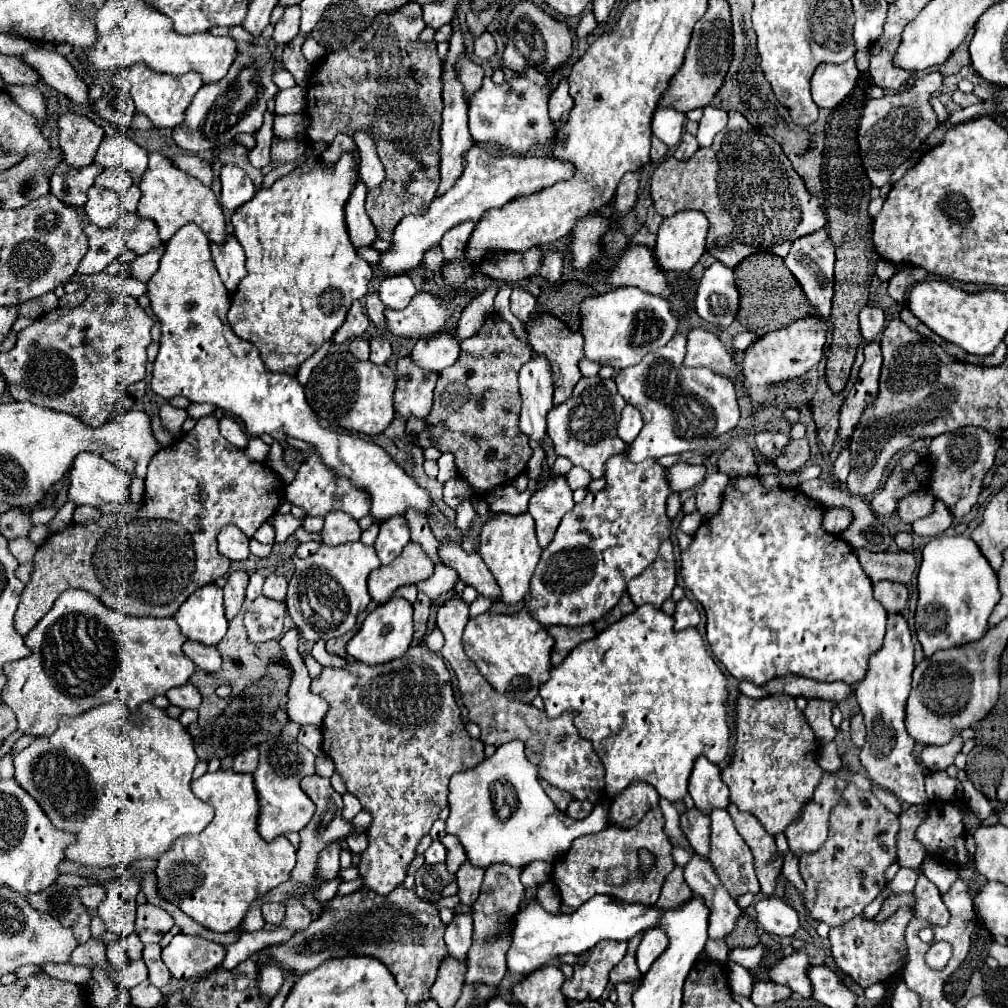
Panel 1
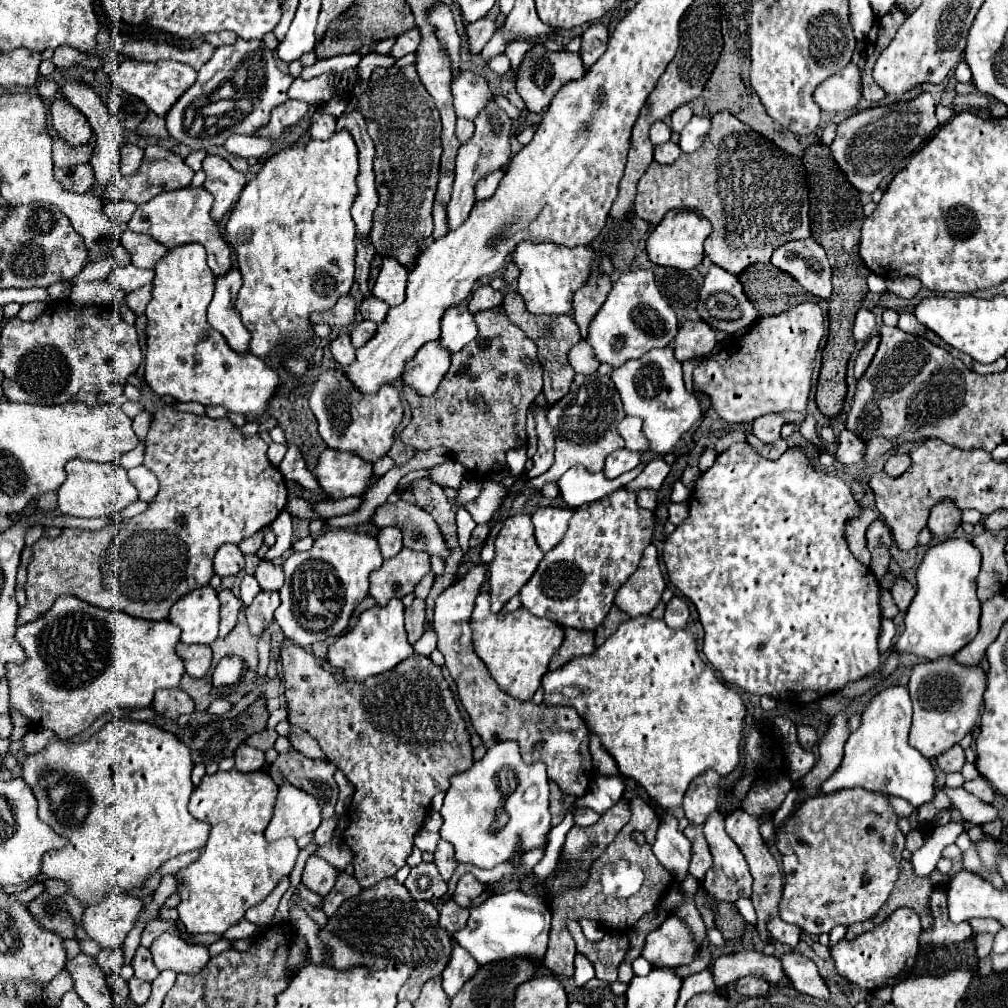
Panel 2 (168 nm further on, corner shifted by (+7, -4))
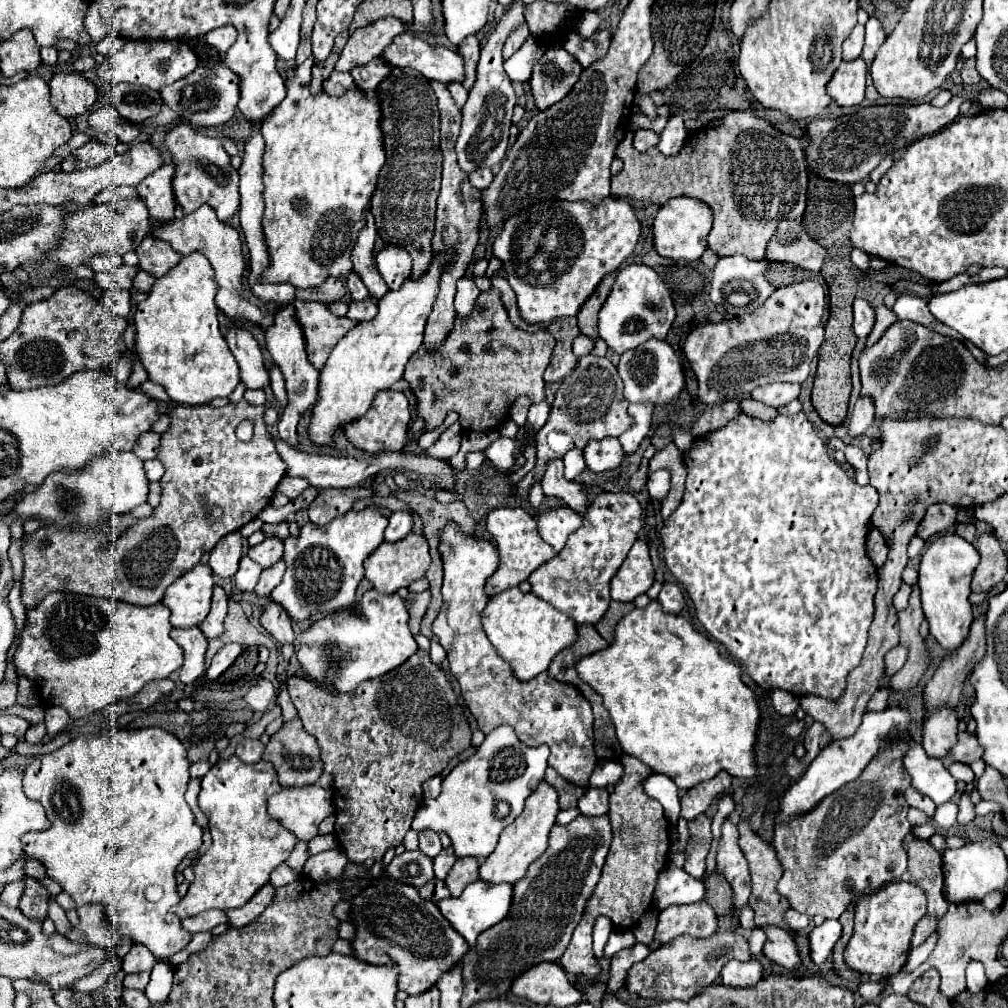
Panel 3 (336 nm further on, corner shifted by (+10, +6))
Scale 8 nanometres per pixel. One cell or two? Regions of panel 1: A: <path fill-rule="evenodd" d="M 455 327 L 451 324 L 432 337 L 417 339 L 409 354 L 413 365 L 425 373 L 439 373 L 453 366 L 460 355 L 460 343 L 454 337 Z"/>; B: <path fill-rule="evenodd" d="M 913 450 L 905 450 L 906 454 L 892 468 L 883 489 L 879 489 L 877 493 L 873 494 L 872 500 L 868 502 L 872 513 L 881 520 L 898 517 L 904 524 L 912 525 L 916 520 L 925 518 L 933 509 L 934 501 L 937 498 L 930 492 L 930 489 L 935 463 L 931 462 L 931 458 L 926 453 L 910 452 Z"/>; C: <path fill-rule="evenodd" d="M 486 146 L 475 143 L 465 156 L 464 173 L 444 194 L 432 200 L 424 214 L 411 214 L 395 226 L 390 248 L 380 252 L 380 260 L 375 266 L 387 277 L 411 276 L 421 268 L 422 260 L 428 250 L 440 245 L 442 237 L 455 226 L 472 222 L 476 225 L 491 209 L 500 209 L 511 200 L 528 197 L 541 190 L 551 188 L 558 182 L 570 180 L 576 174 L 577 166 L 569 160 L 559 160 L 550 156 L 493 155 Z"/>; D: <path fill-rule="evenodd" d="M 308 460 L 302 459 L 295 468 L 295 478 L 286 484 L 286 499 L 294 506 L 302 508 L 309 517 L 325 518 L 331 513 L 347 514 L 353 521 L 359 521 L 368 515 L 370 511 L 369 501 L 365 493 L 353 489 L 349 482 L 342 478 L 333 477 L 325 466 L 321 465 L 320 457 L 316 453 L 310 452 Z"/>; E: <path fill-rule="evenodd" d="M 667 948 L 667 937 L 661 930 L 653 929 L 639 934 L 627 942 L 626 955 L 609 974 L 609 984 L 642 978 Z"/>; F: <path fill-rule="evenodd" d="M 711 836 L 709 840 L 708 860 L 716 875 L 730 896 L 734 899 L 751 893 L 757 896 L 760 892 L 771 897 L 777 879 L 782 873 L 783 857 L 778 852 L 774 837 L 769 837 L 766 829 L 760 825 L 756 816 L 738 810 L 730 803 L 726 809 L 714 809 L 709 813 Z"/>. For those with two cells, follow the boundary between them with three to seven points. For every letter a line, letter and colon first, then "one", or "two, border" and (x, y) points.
A: one
B: two, border (929, 492), (913, 492), (905, 497), (896, 508), (896, 516)
C: one
D: one
E: two, border (643, 934), (634, 954), (635, 964), (642, 974)
F: two, border (724, 809), (728, 812), (735, 830), (753, 856), (754, 873), (761, 891)

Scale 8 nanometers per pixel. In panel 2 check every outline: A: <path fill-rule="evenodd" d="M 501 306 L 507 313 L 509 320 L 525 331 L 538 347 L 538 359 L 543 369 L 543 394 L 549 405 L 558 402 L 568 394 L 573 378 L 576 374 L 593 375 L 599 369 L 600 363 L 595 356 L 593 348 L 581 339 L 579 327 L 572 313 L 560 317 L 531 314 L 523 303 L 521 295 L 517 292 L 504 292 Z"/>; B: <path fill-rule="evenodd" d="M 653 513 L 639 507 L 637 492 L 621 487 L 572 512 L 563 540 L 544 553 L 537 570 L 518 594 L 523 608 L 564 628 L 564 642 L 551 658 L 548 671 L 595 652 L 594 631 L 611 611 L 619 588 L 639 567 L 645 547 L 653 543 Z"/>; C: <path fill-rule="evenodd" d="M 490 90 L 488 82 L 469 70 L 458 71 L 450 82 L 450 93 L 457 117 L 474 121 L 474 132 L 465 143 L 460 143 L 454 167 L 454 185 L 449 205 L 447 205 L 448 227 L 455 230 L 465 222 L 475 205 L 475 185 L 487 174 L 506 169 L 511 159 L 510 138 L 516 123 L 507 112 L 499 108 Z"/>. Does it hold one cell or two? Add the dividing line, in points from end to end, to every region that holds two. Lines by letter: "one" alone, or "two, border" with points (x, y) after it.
A: two, border (582, 339), (567, 353), (568, 363), (576, 373)
B: two, border (564, 629), (572, 627), (593, 631)
C: two, border (492, 96), (477, 112), (474, 121)

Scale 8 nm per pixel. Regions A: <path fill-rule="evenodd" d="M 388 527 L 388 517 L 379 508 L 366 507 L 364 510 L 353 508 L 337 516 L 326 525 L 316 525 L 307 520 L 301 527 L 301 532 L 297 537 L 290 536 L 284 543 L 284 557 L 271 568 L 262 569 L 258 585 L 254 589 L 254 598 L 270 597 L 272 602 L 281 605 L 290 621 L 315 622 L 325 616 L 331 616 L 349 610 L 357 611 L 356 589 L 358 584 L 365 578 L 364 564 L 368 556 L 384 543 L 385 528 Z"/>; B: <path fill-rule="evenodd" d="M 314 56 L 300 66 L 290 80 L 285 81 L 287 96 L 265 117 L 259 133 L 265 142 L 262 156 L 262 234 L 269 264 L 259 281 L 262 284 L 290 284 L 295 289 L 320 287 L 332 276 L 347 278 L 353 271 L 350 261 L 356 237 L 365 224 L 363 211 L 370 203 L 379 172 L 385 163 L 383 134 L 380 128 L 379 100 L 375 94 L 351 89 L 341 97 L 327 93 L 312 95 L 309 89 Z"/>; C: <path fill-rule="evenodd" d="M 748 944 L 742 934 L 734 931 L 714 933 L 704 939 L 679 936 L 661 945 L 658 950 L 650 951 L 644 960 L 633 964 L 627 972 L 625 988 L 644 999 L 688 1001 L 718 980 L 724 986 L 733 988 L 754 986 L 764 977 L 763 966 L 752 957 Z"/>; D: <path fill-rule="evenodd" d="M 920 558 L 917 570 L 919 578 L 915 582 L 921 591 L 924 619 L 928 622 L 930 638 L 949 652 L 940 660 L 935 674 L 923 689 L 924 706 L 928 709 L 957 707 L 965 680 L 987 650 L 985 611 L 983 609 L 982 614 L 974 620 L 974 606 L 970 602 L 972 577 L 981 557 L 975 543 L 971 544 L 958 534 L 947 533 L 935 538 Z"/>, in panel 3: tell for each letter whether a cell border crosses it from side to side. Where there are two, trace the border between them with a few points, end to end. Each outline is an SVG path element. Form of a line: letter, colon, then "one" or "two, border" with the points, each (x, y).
A: two, border (283, 558), (285, 566), (283, 575), (269, 593), (270, 596)
B: one
C: two, border (753, 958), (747, 961), (732, 958), (720, 970), (719, 980)
D: two, border (974, 620), (961, 643), (949, 653)

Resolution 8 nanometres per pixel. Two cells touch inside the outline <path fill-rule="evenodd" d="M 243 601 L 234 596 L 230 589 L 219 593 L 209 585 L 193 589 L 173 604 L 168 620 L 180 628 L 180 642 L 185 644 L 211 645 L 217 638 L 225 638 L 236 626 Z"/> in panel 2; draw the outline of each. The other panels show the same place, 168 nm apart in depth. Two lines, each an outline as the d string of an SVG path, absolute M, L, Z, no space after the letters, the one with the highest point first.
M205 585L184 594L173 604L168 620L180 628L180 642L211 645L220 626L218 592Z
M230 589L221 590L218 593L220 601L220 626L218 638L225 638L233 627L236 626L240 608L244 607L243 601L234 596Z

